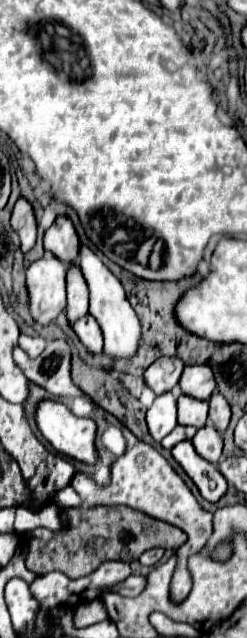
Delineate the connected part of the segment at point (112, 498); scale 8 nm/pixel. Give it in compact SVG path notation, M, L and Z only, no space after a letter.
M122 428L126 440L128 440L128 448L126 454L122 458L118 458L112 466L112 482L108 488L100 488L92 478L88 478L86 474L76 474L72 478L72 486L78 488L80 496L84 498L86 506L94 506L94 504L124 504L130 506L134 510L140 512L148 512L148 516L154 516L158 520L166 520L170 524L178 524L178 528L183 530L188 539L186 543L177 550L177 564L170 582L170 600L174 604L180 604L182 600L186 600L186 596L192 590L192 576L188 570L188 558L192 554L198 554L206 540L210 538L212 532L212 514L206 512L198 500L194 498L194 494L190 492L190 488L186 486L186 482L180 478L180 474L168 464L168 460L156 452L150 444L138 440L128 428Z

